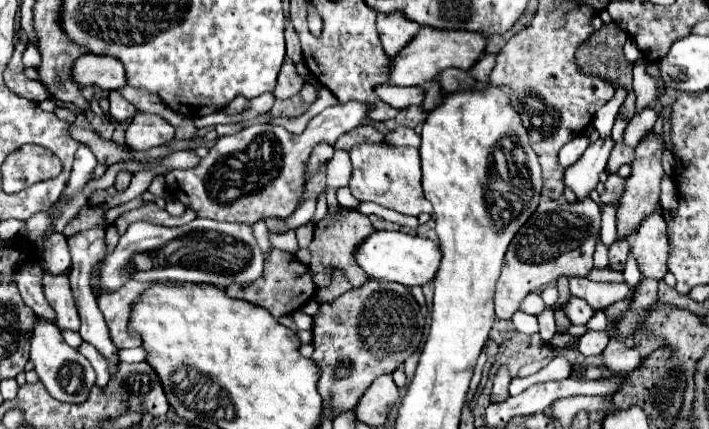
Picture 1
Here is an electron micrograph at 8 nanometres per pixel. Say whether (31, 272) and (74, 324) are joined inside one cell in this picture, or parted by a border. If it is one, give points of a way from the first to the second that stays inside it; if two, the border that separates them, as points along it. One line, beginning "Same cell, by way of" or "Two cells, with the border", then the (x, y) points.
Two cells, with the border (43, 270), (43, 292), (46, 301), (48, 301), (48, 303), (52, 306), (52, 309), (55, 311), (55, 322)

